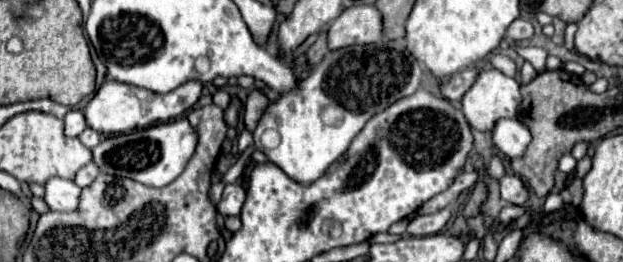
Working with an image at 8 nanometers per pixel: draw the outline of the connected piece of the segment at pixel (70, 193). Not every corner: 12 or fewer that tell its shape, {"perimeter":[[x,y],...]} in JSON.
{"perimeter":[[53,177],[45,185],[45,203],[53,211],[73,211],[81,187]]}

